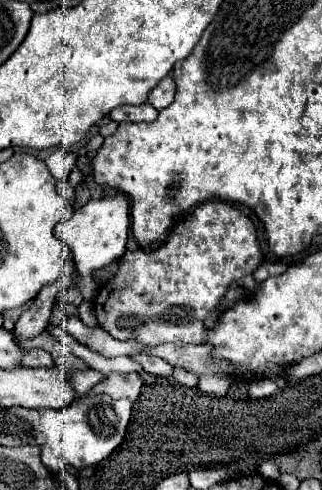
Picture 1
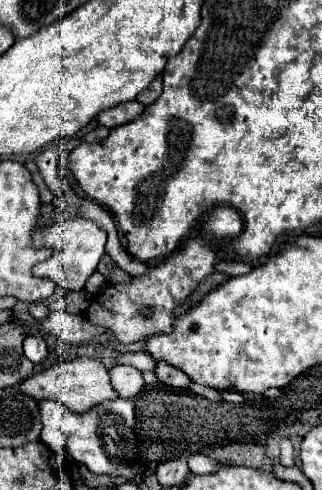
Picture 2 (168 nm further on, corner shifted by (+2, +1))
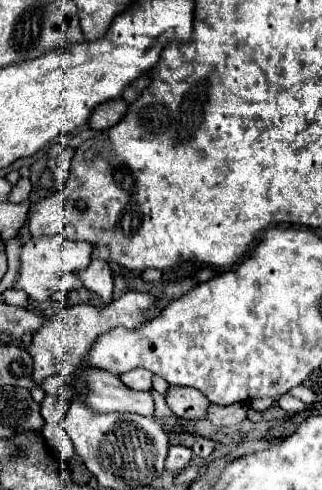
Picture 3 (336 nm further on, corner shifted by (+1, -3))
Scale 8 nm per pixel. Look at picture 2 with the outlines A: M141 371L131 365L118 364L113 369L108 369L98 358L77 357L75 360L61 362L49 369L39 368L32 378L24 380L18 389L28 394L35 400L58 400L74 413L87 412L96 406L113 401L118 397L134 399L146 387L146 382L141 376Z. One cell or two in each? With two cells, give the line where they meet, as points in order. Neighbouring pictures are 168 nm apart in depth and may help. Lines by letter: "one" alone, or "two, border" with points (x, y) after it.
A: two, border (109, 371), (109, 380), (112, 388), (120, 396)

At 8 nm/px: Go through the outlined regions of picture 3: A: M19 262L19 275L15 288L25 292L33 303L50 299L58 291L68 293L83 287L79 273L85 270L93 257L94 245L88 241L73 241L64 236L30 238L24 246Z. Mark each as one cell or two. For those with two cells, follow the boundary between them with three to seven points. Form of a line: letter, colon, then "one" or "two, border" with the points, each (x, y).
A: one

